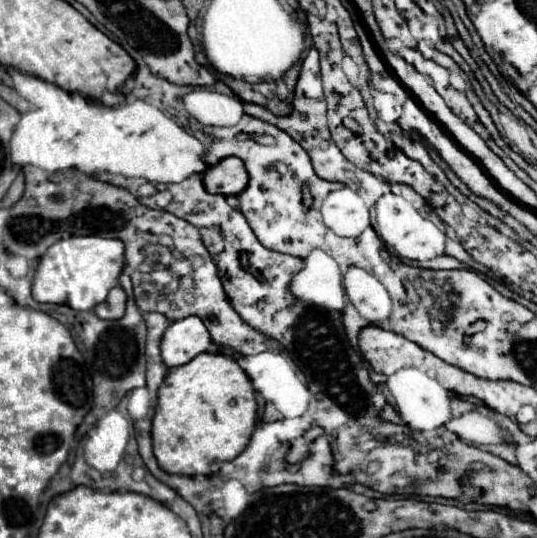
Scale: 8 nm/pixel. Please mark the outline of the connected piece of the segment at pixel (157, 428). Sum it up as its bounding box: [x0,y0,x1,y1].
[152,352,256,476]

